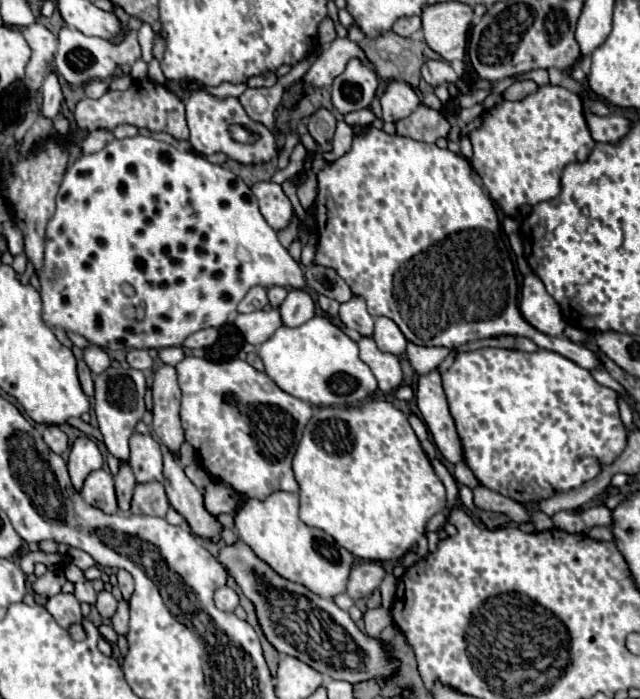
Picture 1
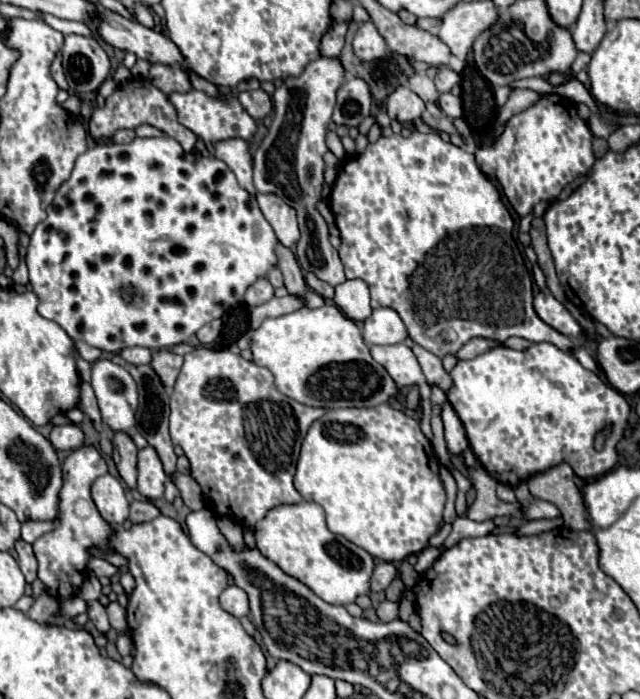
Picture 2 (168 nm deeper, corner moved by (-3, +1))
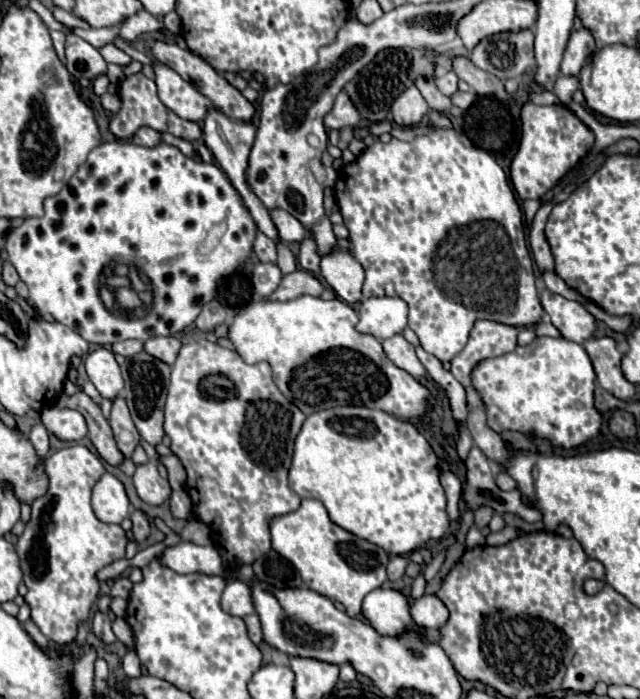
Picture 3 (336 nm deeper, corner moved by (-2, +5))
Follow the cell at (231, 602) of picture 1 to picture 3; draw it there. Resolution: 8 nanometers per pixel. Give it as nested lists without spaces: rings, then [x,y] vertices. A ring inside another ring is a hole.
[[[238,579],[230,581],[222,593],[222,609],[230,615],[236,615],[236,617],[244,617],[244,615],[254,613],[250,587]]]

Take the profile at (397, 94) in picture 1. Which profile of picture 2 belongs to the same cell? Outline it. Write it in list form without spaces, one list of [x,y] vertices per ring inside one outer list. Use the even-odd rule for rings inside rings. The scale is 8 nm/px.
[[[397,87],[395,93],[387,97],[387,115],[391,119],[397,119],[399,123],[411,123],[421,117],[425,111],[423,99],[413,93],[409,87]]]

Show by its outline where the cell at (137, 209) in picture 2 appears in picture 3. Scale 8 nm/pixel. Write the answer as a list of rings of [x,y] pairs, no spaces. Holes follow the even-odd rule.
[[[112,141],[112,143],[100,143],[98,147],[94,147],[88,155],[88,159],[78,167],[76,175],[66,183],[66,187],[54,195],[48,197],[44,201],[44,217],[40,219],[26,219],[20,227],[10,229],[6,233],[6,249],[8,249],[8,259],[10,263],[16,267],[20,279],[28,285],[30,291],[30,299],[32,305],[44,313],[44,315],[52,315],[56,321],[64,323],[66,327],[70,327],[72,331],[76,331],[80,337],[84,337],[88,343],[96,343],[96,345],[114,345],[118,341],[126,341],[126,339],[138,339],[138,341],[148,341],[150,337],[168,337],[168,335],[178,335],[180,331],[184,331],[188,325],[192,325],[196,321],[196,317],[200,315],[202,307],[206,303],[210,303],[216,297],[218,291],[218,283],[232,275],[234,271],[242,269],[254,251],[254,241],[256,241],[256,223],[252,219],[252,215],[246,211],[244,203],[240,201],[238,191],[232,187],[232,183],[226,179],[224,171],[214,165],[214,163],[204,163],[196,157],[186,157],[178,147],[174,145],[166,145],[166,143],[158,143],[154,147],[142,147],[142,145],[134,145],[130,141]],[[110,263],[124,263],[124,265],[134,265],[136,269],[140,269],[150,281],[152,281],[152,293],[154,293],[154,301],[152,301],[152,309],[144,315],[144,317],[128,317],[116,311],[110,311],[104,307],[100,293],[98,293],[98,277],[102,273],[102,269]]]

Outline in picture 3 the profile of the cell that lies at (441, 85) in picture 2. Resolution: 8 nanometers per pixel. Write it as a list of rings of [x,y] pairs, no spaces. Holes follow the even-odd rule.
[[[452,71],[436,77],[434,81],[436,81],[438,89],[440,89],[444,95],[454,95],[454,93],[458,91],[458,77],[456,77],[456,73],[452,73]]]

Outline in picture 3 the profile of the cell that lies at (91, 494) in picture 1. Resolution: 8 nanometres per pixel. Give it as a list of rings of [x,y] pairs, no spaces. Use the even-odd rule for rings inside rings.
[[[104,473],[92,489],[92,509],[104,523],[120,523],[128,517],[130,501],[124,485],[112,475]]]

